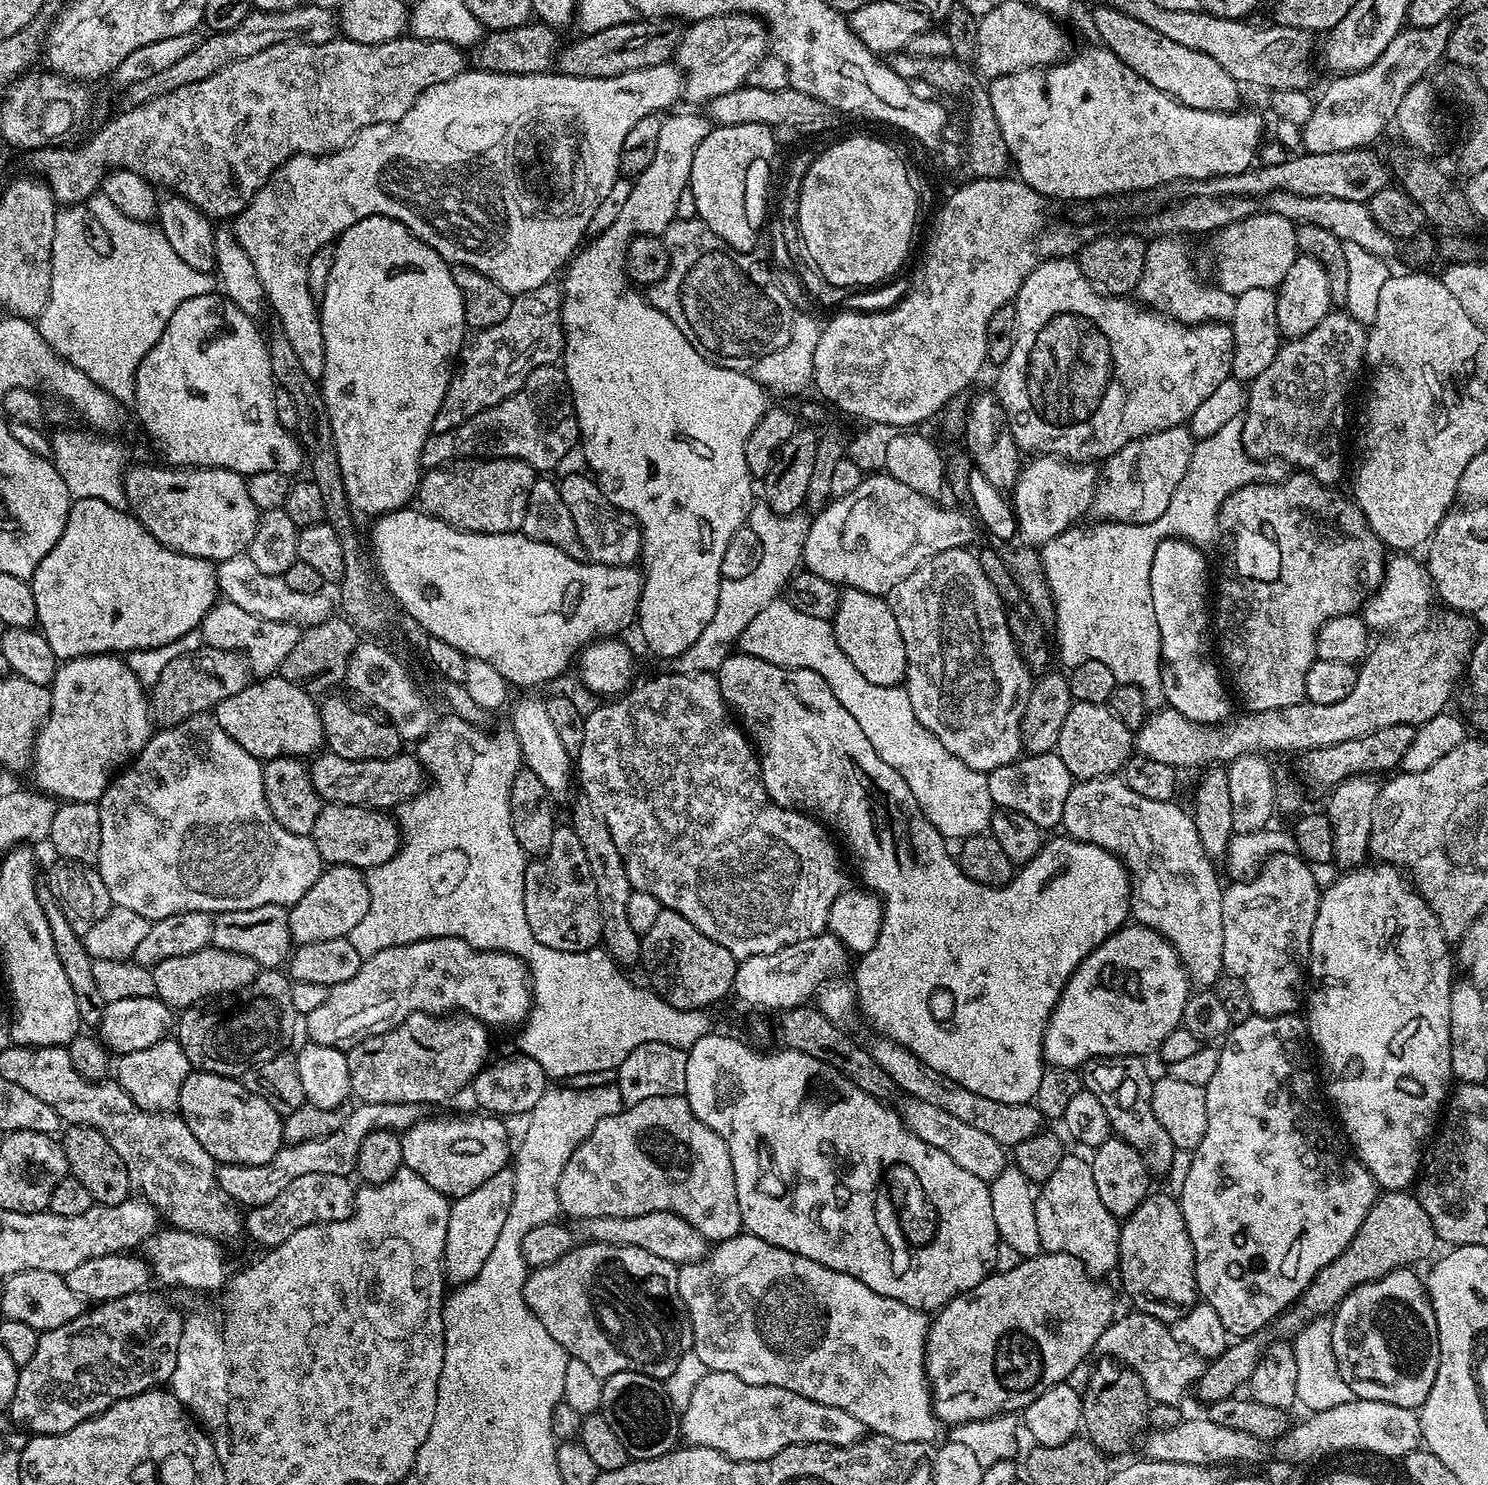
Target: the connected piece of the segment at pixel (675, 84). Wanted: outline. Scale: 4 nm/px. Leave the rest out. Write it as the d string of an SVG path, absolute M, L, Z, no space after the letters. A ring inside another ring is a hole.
M669 62L650 66L642 70L634 70L626 74L618 74L614 78L578 78L577 76L562 76L539 72L538 74L498 74L497 72L482 72L465 70L450 82L438 82L430 86L402 114L402 118L393 124L375 124L366 126L344 148L323 156L292 156L275 174L264 183L253 196L251 202L235 217L234 231L236 240L250 254L250 262L254 262L254 270L258 270L258 282L262 282L267 305L276 311L278 327L286 334L290 346L294 349L299 364L306 369L306 374L317 378L323 377L326 366L326 342L322 342L322 322L318 301L311 297L307 289L307 263L311 255L324 244L331 244L354 222L362 222L362 218L371 216L389 216L402 222L422 242L426 242L449 264L465 264L498 282L502 290L513 294L529 292L538 286L549 283L552 275L559 273L568 261L576 255L585 239L590 218L594 218L594 210L598 210L598 202L610 194L610 186L621 179L620 155L626 142L626 134L630 134L630 126L638 122L638 118L655 116L671 109L677 99L681 99L684 91L684 77L675 63Z

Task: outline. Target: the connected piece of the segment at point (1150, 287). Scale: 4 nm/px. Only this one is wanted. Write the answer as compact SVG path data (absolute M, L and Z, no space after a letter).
M1179 235L1158 236L1147 241L1146 266L1142 266L1142 278L1138 278L1138 286L1135 295L1141 305L1147 306L1151 311L1163 312L1171 320L1179 324L1214 324L1217 322L1231 322L1234 318L1234 306L1236 297L1222 290L1219 284L1209 282L1203 284L1196 268L1192 265L1192 256L1188 248L1183 244Z

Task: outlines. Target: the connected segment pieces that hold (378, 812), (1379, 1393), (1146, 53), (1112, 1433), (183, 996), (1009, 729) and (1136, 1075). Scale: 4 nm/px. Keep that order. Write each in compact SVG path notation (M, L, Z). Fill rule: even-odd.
M325 803L318 814L318 822L314 822L311 837L325 865L341 864L361 870L377 868L382 866L382 862L390 862L398 854L402 843L402 833L399 824L396 823L395 815L378 808L350 806L349 804Z
M1400 1268L1396 1272L1386 1274L1369 1284L1358 1286L1337 1306L1332 1321L1333 1354L1337 1362L1337 1368L1347 1386L1350 1386L1353 1397L1357 1400L1377 1400L1378 1402L1390 1402L1394 1406L1406 1406L1419 1409L1426 1402L1426 1394L1430 1394L1430 1386L1434 1386L1434 1378L1438 1374L1440 1365L1440 1343L1438 1342L1438 1326L1436 1325L1436 1311L1432 1309L1432 1303L1428 1301L1428 1290L1423 1279L1415 1276L1415 1271L1408 1268Z
M1097 6L1092 12L1092 24L1100 35L1099 43L1108 48L1134 70L1150 86L1162 90L1167 96L1172 96L1178 103L1190 106L1194 110L1214 110L1215 112L1230 112L1241 107L1241 85L1210 54L1202 54L1198 50L1189 50L1187 46L1178 46L1171 38L1165 38L1138 22L1138 18L1130 18L1130 14L1122 14L1117 8Z
M1111 1358L1097 1359L1096 1369L1088 1376L1088 1385L1082 1388L1082 1421L1087 1439L1105 1454L1124 1452L1145 1431L1150 1401L1142 1378L1134 1370Z
M211 946L194 954L166 958L151 965L150 969L154 976L155 995L173 1010L193 1008L195 1004L203 1004L213 998L223 998L237 992L239 988L245 988L250 982L254 982L254 978L262 971L260 964L246 954Z
M968 548L942 550L942 554L934 554L929 560L922 562L922 566L914 570L914 574L906 574L906 578L902 578L898 586L894 586L894 590L888 593L886 599L890 610L894 610L894 618L898 621L902 642L906 642L908 669L902 686L910 694L910 706L914 706L914 714L918 714L918 722L922 722L922 726L926 726L926 730L930 730L930 734L934 734L934 738L938 738L938 742L942 742L942 746L946 746L946 750L954 754L954 758L966 762L966 766L970 766L975 772L987 774L993 772L998 766L1006 766L1020 759L1024 747L1024 737L1020 735L1020 723L1024 717L1026 702L1032 693L1034 676L1020 657L1020 651L1016 648L1014 638L1010 634L1004 600L990 582L990 578L986 578L986 570L982 570L979 555Z
M1095 1056L1083 1065L1082 1072L1086 1077L1087 1091L1102 1102L1106 1109L1106 1118L1110 1118L1110 1126L1115 1139L1124 1140L1142 1158L1149 1173L1167 1174L1170 1170L1170 1158L1174 1158L1176 1147L1170 1142L1170 1134L1162 1127L1162 1122L1154 1115L1152 1105L1153 1077L1148 1077L1145 1061L1138 1056Z

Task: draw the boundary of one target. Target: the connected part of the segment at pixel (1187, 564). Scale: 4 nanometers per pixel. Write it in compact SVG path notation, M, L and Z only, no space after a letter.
M1169 538L1161 542L1154 550L1154 562L1150 566L1150 598L1154 602L1154 618L1158 622L1160 686L1167 707L1178 710L1195 724L1215 726L1229 719L1229 689L1210 639L1210 576L1208 580L1208 560L1200 552L1203 551L1189 540Z

